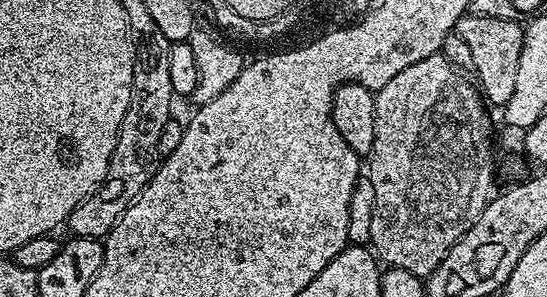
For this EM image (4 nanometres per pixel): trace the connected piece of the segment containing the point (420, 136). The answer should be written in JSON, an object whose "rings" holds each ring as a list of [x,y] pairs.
{"rings":[[[441,53],[426,56],[426,60],[418,60],[418,64],[410,64],[410,68],[402,68],[402,72],[398,72],[398,76],[394,76],[394,80],[390,80],[390,84],[375,91],[375,96],[374,144],[371,154],[366,158],[366,176],[370,180],[370,184],[374,184],[374,212],[370,216],[370,236],[372,237],[370,246],[381,263],[388,262],[384,264],[391,268],[406,268],[406,272],[424,280],[434,268],[438,268],[438,264],[444,259],[446,252],[450,252],[450,248],[454,248],[457,240],[472,227],[474,220],[478,220],[478,216],[486,209],[493,197],[492,142],[488,139],[492,134],[492,126],[488,123],[489,107],[479,89],[474,85],[473,79],[461,73]]]}

